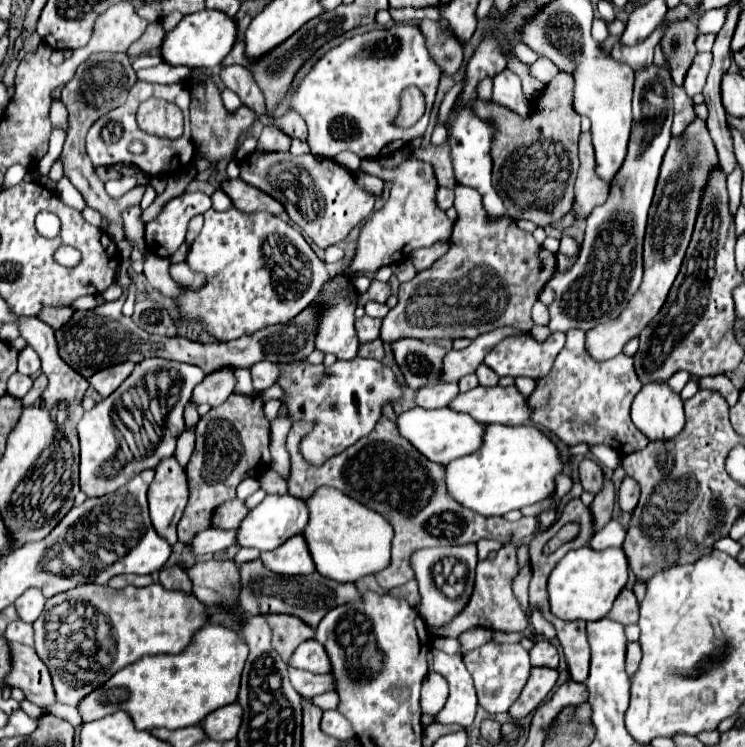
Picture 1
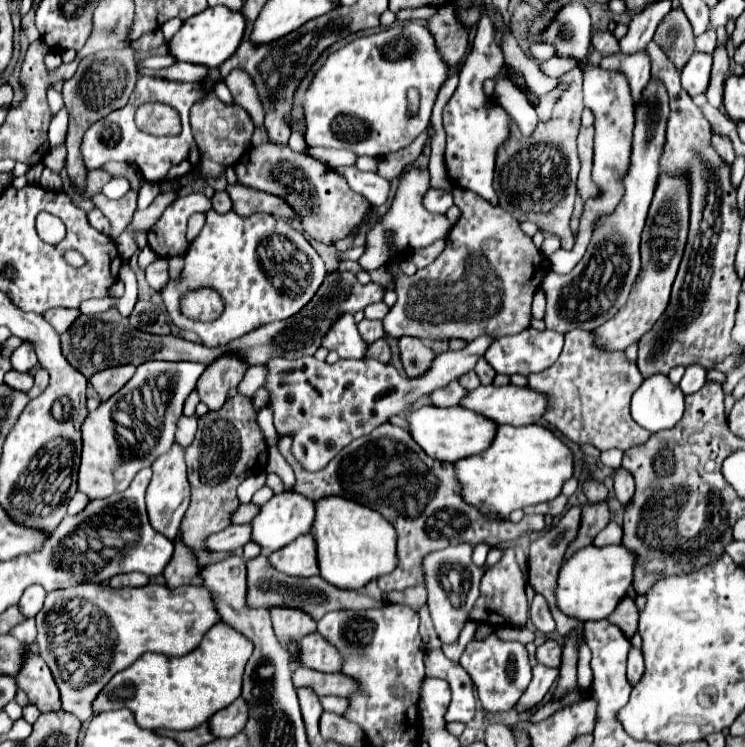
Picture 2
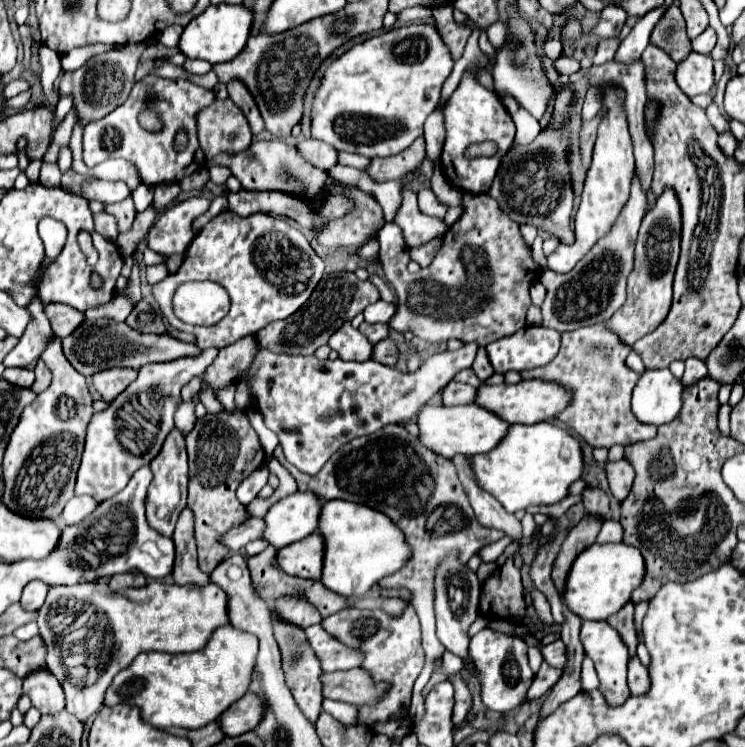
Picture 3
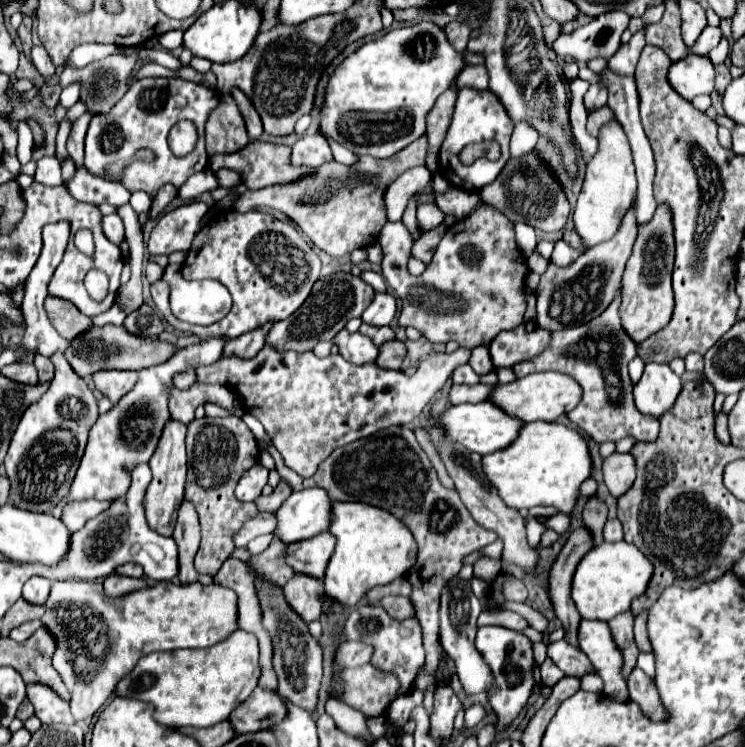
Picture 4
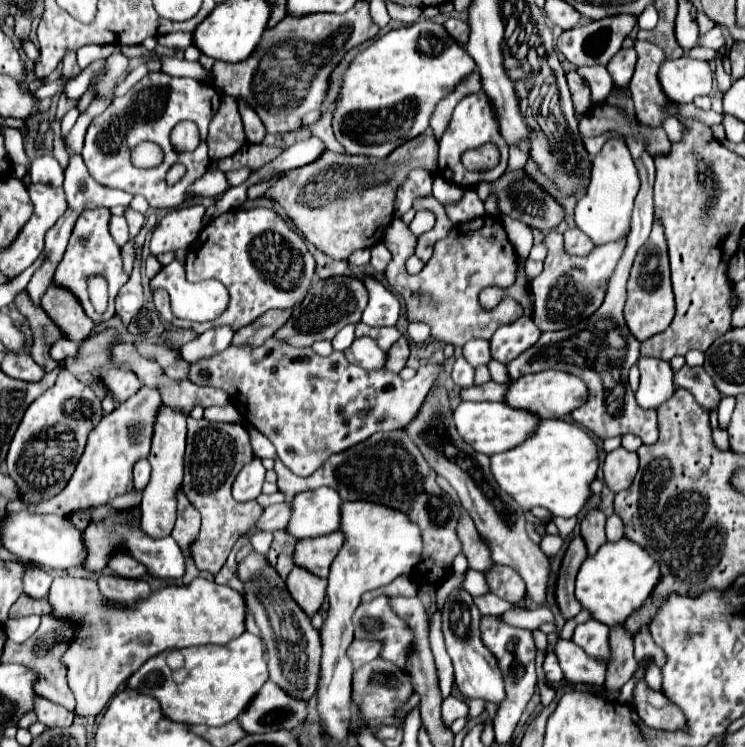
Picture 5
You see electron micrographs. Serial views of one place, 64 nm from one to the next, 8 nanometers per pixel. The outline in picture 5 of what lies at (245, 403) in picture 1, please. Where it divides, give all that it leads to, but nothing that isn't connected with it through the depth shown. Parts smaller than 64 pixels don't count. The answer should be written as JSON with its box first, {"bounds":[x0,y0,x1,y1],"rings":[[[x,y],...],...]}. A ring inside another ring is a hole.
{"bounds":[184,418,262,574],"rings":[[[188,418],[188,444],[186,444],[186,472],[184,472],[184,494],[192,502],[192,506],[202,514],[202,528],[196,544],[192,546],[192,556],[198,570],[206,570],[216,574],[236,540],[256,524],[262,514],[262,506],[258,502],[236,502],[232,498],[232,484],[242,470],[254,458],[250,436],[244,424],[226,424],[226,422],[210,422],[206,418],[194,420]]]}

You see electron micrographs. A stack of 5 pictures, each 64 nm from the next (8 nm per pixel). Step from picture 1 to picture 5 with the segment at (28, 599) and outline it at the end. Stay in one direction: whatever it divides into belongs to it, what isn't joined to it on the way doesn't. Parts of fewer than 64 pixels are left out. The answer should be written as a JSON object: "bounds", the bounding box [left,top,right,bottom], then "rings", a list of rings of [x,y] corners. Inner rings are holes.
{"bounds":[24,564,52,598],"rings":[[[26,564],[26,574],[24,574],[24,594],[32,598],[44,598],[48,596],[52,584],[52,576],[44,570],[40,570],[34,564]]]}

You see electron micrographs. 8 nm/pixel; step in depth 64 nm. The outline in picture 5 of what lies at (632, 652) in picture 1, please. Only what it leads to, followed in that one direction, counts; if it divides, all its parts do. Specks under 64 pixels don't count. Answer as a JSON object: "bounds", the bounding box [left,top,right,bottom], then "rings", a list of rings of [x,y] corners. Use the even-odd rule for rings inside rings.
{"bounds":[634,680,684,730],"rings":[[[638,680],[634,686],[634,710],[644,720],[644,724],[658,728],[658,730],[678,730],[684,728],[684,716],[680,710],[666,700],[666,696],[658,690],[652,690],[646,680]]]}

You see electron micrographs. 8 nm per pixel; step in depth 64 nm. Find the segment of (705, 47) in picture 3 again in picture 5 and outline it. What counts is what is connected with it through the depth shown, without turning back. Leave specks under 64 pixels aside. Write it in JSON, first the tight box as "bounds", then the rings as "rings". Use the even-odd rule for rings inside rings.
{"bounds":[698,26,724,50],"rings":[[[714,26],[714,28],[708,30],[706,34],[702,34],[700,40],[698,40],[698,46],[702,46],[702,48],[712,48],[712,50],[718,50],[720,46],[724,46],[724,36],[722,36],[720,26]]]}

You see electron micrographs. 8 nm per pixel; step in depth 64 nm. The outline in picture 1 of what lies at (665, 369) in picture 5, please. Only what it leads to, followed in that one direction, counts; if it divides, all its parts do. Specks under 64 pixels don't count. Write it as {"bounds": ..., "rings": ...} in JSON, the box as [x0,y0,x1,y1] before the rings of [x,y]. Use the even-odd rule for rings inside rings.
{"bounds":[632,384,684,442],"rings":[[[646,384],[632,402],[632,422],[648,442],[670,440],[684,428],[682,400],[666,384]]]}

